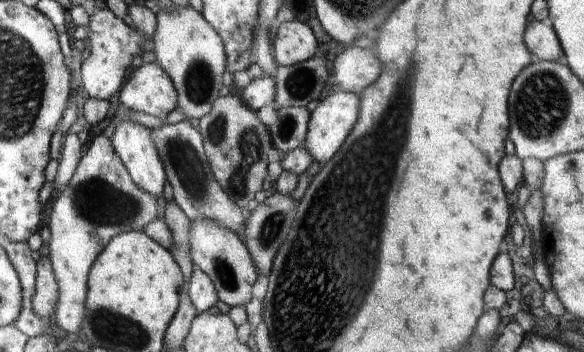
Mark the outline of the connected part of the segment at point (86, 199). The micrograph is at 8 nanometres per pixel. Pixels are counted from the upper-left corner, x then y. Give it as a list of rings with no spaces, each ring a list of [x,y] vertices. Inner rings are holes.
[[[103,134],[91,139],[85,147],[75,173],[68,184],[62,188],[60,196],[53,205],[49,220],[51,232],[49,256],[60,288],[60,299],[55,308],[56,325],[66,333],[80,330],[83,320],[86,319],[87,278],[99,254],[116,235],[130,231],[142,231],[144,227],[158,219],[161,212],[162,204],[156,202],[154,195],[141,189],[131,179],[130,173],[127,168],[124,168],[123,161],[120,160],[119,153],[115,151],[111,140]]]

